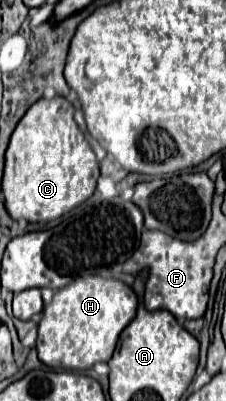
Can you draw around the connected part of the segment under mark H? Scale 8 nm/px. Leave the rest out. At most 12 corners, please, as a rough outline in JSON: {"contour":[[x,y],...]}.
{"contour":[[82,275],[38,323],[38,359],[86,371],[108,361],[138,299]]}

